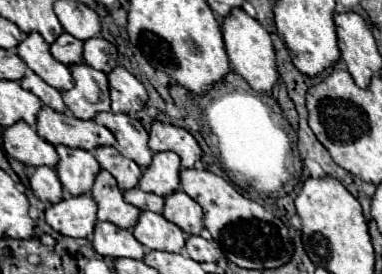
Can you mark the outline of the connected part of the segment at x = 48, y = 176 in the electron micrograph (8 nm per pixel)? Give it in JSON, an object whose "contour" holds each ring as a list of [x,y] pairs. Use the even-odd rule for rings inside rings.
{"contour":[[[39,166],[35,170],[35,174],[31,176],[31,188],[33,188],[35,196],[41,202],[57,204],[57,202],[63,200],[63,188],[61,188],[61,182],[59,182],[59,178],[57,178],[53,168]]]}

